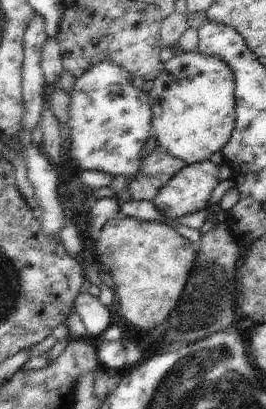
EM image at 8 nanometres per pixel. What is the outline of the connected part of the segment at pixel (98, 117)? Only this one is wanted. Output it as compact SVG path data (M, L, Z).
M101 62L76 80L77 84L74 84L72 92L73 102L71 102L73 118L69 122L72 128L70 138L72 144L68 149L69 162L75 169L99 170L111 174L111 178L131 178L129 180L131 183L139 178L155 141L155 132L153 132L155 112L153 112L150 92L145 92L143 87L133 86L135 77L135 74L131 74L119 63Z

